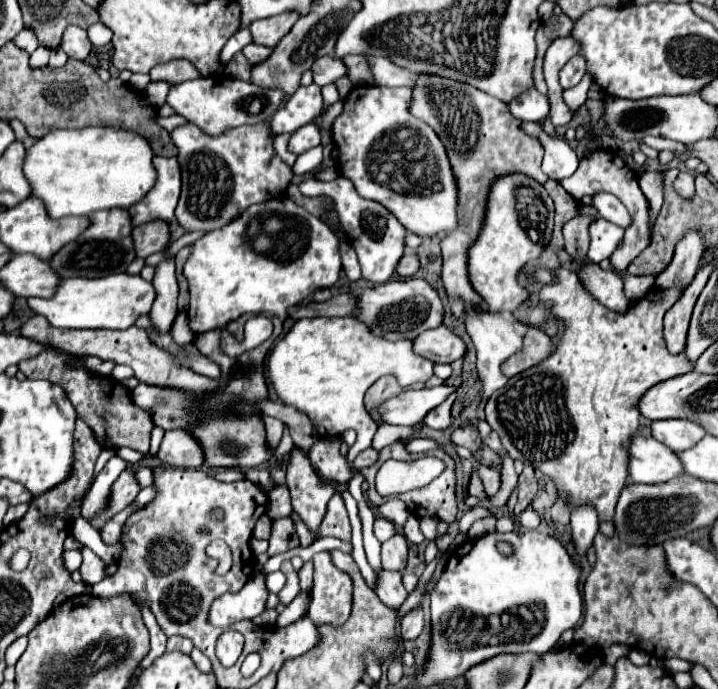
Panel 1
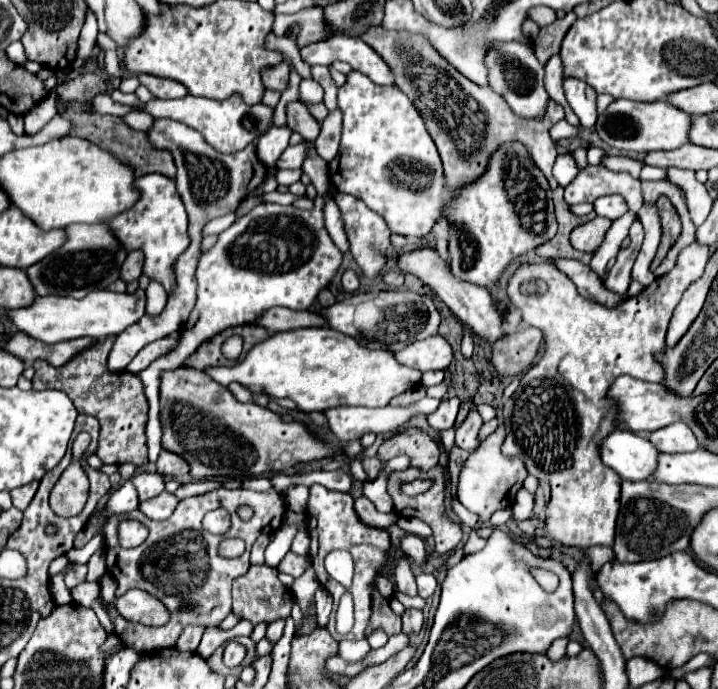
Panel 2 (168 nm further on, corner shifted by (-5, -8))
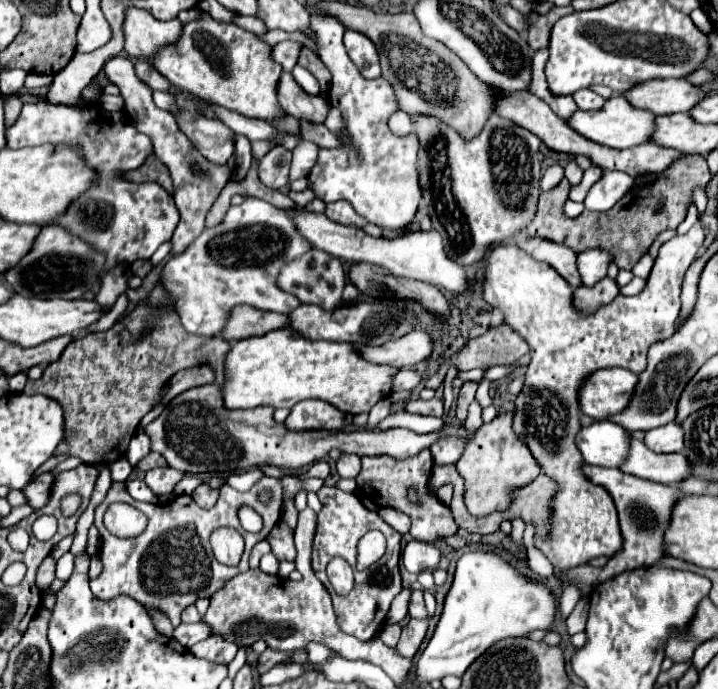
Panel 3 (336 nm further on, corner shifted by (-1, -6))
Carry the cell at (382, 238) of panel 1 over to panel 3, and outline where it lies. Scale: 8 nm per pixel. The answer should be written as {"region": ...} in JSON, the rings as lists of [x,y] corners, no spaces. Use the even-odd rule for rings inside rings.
{"region":[[[342,200],[326,204],[326,212],[324,212],[324,214],[326,214],[330,220],[334,220],[334,222],[342,222],[344,226],[364,228],[364,226],[368,224],[366,218],[362,218],[362,216],[354,210],[354,206],[350,206],[350,202],[342,202]]]}

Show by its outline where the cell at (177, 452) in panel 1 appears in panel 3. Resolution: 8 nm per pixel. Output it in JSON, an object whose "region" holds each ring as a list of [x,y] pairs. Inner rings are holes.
{"region":[[[152,452],[152,454],[148,454],[144,460],[140,460],[140,464],[138,464],[138,470],[144,470],[144,472],[148,472],[148,470],[152,470],[152,468],[158,468],[158,466],[166,466],[166,460],[158,454],[158,452]]]}

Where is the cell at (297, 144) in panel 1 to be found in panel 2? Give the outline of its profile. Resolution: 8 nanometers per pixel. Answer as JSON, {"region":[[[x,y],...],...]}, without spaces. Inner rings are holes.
{"region":[[[296,144],[296,146],[288,146],[282,156],[278,158],[276,166],[280,170],[284,168],[300,168],[302,162],[304,162],[304,156],[306,156],[306,146],[304,144]]]}

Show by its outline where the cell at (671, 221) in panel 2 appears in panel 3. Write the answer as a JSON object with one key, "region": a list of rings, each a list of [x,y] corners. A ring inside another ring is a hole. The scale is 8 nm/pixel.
{"region":[[[562,178],[562,182],[558,186],[540,194],[538,214],[534,216],[534,220],[530,222],[526,232],[532,238],[538,236],[538,238],[546,238],[550,242],[568,246],[576,254],[580,254],[582,250],[592,250],[592,248],[608,250],[612,254],[614,262],[618,264],[618,268],[624,268],[624,270],[634,268],[634,264],[650,250],[652,242],[656,240],[656,236],[660,232],[678,228],[678,224],[686,216],[686,206],[690,200],[688,196],[676,194],[666,182],[654,182],[644,188],[632,188],[622,198],[622,202],[618,202],[618,206],[608,210],[608,216],[586,210],[578,218],[566,218],[562,214],[562,206],[568,198],[568,188],[570,188],[570,184],[566,182],[566,178]]]}

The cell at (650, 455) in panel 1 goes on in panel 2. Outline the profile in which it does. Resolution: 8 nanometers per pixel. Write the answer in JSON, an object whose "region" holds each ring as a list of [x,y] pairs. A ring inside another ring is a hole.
{"region":[[[614,430],[600,442],[600,458],[624,480],[650,480],[658,450],[634,432]]]}

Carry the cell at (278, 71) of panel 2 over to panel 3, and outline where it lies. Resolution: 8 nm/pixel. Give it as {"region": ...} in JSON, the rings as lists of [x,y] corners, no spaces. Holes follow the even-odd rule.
{"region":[[[282,72],[278,80],[278,102],[282,110],[294,118],[310,120],[310,122],[324,122],[328,114],[328,100],[322,96],[306,94],[292,78],[290,72]]]}

